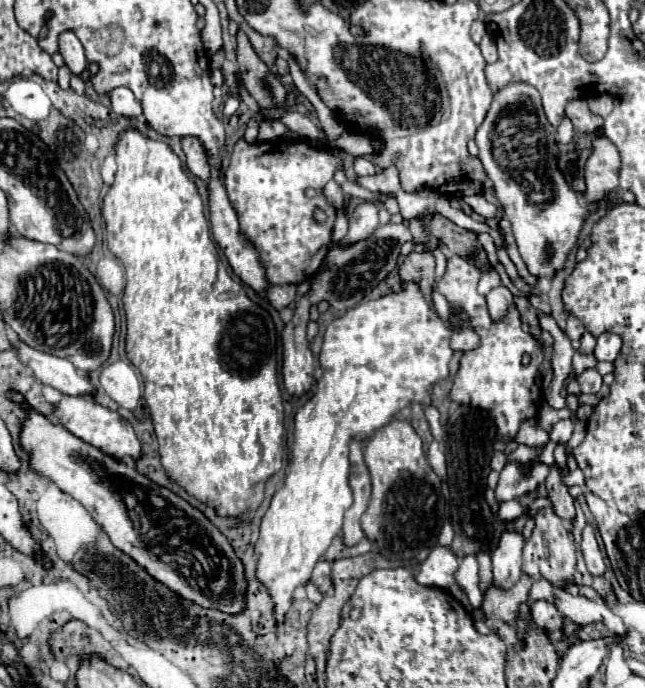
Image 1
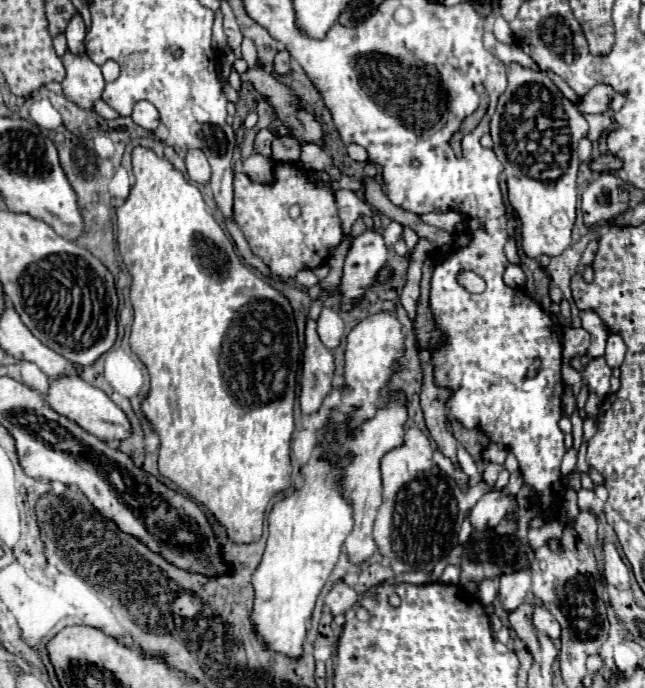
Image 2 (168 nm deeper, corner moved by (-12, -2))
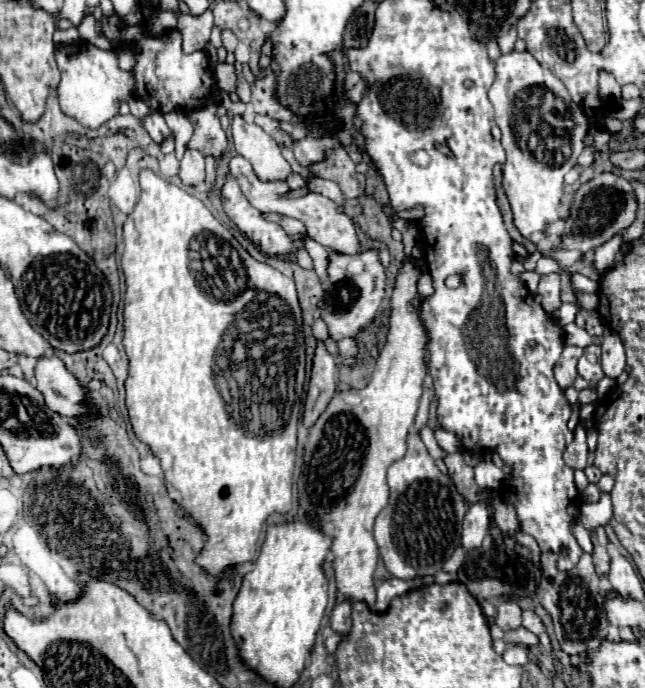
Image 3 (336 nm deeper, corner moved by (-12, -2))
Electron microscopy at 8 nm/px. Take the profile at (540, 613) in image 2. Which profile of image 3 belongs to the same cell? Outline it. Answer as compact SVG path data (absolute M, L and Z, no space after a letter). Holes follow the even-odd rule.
M528 608L528 610L524 610L524 612L522 612L522 626L524 626L524 628L528 628L528 630L530 630L532 634L536 634L536 636L546 634L546 628L544 628L544 624L542 624L540 616L538 616L532 608Z

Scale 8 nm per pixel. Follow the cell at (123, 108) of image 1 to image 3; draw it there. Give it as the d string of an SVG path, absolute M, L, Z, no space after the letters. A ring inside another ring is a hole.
M152 112L150 116L146 116L146 118L142 120L142 124L144 124L144 128L148 130L148 134L150 134L150 138L152 138L154 142L162 144L164 140L168 140L170 130L168 130L168 126L166 126L166 122L164 122L164 118L162 118L160 112Z

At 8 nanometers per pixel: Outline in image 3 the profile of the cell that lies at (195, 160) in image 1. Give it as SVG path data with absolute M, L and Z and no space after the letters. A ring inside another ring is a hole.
M186 150L180 162L180 180L186 186L204 182L204 156L200 150Z

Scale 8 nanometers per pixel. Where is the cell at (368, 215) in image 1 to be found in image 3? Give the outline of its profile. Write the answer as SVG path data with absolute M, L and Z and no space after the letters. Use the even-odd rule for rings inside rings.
M378 250L360 252L348 258L340 258L340 254L330 254L328 280L330 280L330 284L326 284L328 296L324 298L324 310L320 312L320 318L326 322L330 338L338 344L338 354L342 364L352 366L356 364L356 356L358 356L356 336L364 328L368 328L378 316L384 298L386 270L378 262Z

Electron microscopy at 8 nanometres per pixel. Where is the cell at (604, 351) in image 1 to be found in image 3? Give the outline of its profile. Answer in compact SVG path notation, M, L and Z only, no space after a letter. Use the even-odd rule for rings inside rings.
M610 328L604 330L602 338L604 338L602 340L602 368L608 378L616 380L624 372L624 366L626 366L624 346L622 346L620 336L612 332Z

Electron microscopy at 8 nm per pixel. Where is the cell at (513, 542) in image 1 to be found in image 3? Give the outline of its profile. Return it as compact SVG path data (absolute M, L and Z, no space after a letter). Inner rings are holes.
M504 600L504 604L498 606L498 614L496 614L496 626L506 630L514 630L520 626L522 618L520 618L522 610L514 600Z

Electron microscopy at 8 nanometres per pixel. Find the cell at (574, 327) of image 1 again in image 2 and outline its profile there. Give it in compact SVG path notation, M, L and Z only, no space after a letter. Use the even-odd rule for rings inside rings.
M564 328L562 338L562 354L564 358L584 356L590 346L590 334L584 328Z

